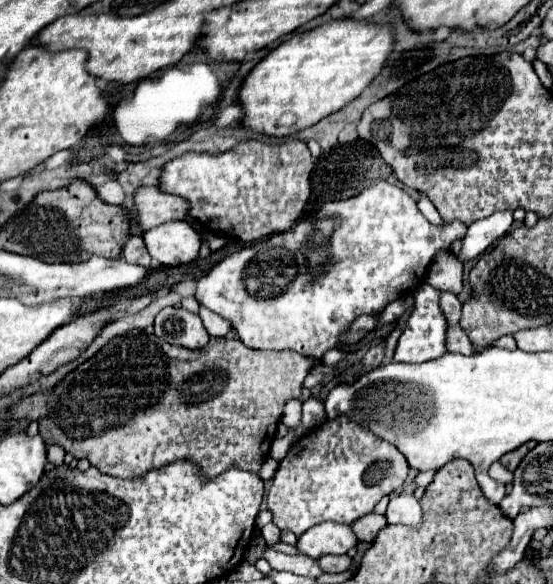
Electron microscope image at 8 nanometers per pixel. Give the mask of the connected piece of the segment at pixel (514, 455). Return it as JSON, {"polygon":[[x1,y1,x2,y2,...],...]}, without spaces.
{"polygon":[[529,441,529,443,525,443,525,445,521,445,519,449,505,453,505,457,501,457,501,459,499,459,499,463,501,463,505,469,509,469,509,471,515,471,515,469,517,469,517,465,521,463,521,459,527,455,527,451,531,451,535,445,537,445,537,443]]}

